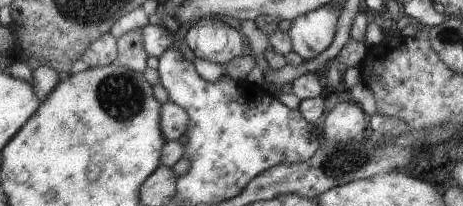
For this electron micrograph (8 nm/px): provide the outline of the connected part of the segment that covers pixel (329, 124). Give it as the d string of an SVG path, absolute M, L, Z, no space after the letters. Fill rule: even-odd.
M354 101L343 102L326 115L324 137L328 141L350 141L358 133L369 131L370 122L367 113Z

